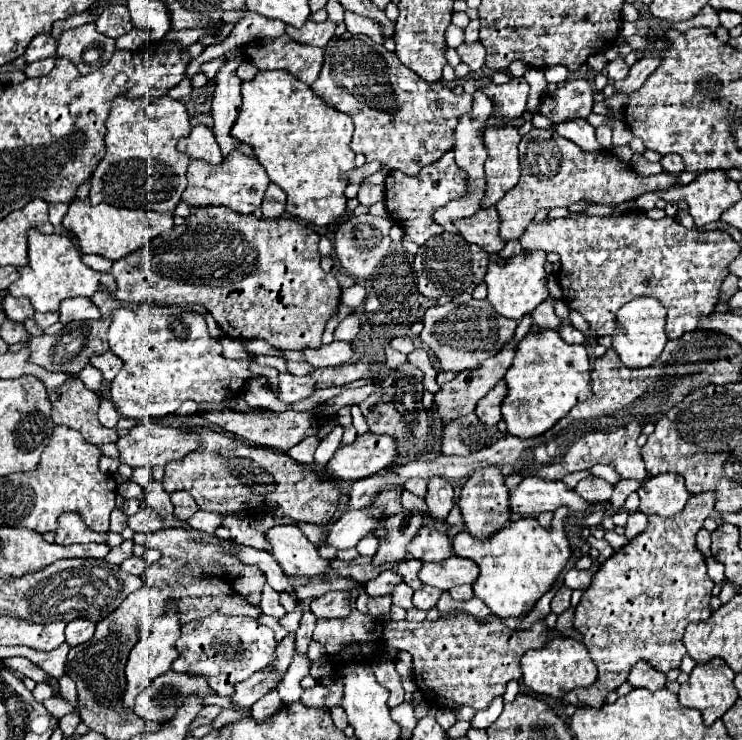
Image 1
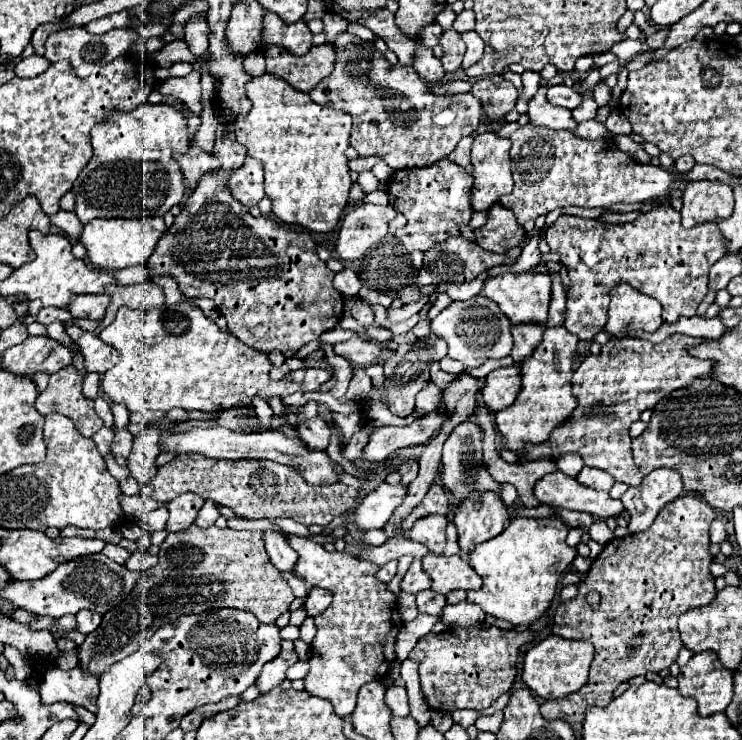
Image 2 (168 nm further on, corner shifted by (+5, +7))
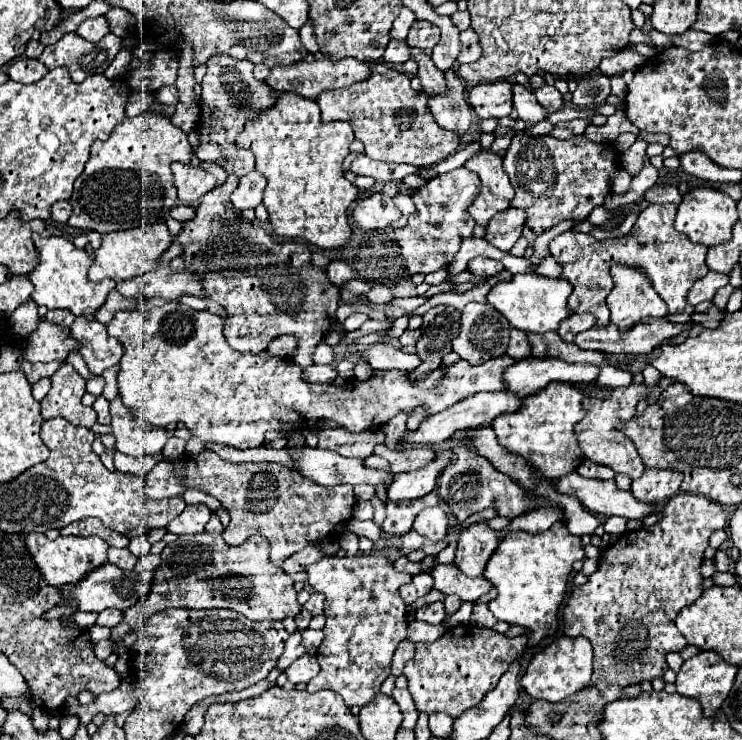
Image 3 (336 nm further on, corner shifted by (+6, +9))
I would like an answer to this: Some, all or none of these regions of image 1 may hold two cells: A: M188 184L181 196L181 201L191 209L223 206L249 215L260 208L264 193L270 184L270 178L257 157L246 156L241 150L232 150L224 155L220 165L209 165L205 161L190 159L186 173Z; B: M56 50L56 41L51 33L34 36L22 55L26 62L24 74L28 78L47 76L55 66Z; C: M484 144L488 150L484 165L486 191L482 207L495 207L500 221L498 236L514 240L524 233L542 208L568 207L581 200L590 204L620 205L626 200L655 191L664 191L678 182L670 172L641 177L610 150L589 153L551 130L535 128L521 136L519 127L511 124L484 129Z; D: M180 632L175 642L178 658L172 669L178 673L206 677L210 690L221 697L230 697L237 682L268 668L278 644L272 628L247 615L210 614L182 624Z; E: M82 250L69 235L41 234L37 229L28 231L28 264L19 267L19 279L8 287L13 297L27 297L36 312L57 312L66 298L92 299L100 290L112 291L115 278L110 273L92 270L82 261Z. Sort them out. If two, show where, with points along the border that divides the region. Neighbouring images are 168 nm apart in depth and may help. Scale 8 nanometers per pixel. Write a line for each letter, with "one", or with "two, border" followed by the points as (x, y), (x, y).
A: one
B: two, border (55, 57), (43, 57), (26, 64)
C: two, border (522, 136), (517, 144), (518, 180), (500, 198), (495, 206)
D: one
E: one

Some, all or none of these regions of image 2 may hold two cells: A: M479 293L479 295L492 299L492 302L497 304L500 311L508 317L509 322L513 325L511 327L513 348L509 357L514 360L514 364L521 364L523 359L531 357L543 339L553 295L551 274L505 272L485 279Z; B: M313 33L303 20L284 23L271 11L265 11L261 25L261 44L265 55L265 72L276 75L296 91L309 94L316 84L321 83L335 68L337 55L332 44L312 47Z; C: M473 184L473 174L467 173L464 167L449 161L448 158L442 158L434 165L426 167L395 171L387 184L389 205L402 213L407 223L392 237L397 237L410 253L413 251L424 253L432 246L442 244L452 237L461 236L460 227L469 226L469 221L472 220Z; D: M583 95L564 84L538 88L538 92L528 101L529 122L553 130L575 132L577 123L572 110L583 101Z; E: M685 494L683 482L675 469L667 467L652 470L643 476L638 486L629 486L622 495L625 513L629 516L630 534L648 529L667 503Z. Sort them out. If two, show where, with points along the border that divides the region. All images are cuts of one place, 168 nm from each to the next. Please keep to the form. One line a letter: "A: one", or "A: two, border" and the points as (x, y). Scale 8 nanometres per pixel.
A: two, border (513, 325), (534, 323), (545, 327)
B: two, border (311, 46), (303, 55), (299, 56), (281, 46), (265, 45), (263, 47)
C: one
D: two, border (546, 88), (544, 95), (553, 105), (563, 106), (571, 112)
E: one

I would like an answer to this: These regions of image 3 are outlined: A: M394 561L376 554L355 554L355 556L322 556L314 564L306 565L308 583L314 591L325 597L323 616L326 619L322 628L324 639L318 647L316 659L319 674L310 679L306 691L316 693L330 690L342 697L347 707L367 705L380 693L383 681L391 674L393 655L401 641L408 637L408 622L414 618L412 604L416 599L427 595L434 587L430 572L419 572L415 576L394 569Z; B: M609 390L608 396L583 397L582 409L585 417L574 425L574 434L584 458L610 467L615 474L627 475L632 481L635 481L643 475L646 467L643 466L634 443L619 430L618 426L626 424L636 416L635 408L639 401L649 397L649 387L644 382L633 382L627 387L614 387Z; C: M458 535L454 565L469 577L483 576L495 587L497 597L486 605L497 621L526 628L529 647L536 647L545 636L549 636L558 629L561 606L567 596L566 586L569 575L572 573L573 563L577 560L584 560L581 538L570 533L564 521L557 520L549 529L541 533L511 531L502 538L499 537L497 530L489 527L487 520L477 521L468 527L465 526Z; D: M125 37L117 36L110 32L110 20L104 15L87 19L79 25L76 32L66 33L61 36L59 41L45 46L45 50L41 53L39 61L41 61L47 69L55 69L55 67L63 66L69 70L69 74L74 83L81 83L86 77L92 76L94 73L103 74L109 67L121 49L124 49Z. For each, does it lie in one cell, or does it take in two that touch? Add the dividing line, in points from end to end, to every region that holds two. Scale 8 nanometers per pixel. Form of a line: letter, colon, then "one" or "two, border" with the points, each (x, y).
A: two, border (412, 576), (399, 589), (400, 596), (408, 612), (408, 621)
B: one
C: two, border (500, 538), (498, 544), (483, 565), (482, 575)
D: two, border (75, 32), (92, 41), (100, 39), (109, 32)

